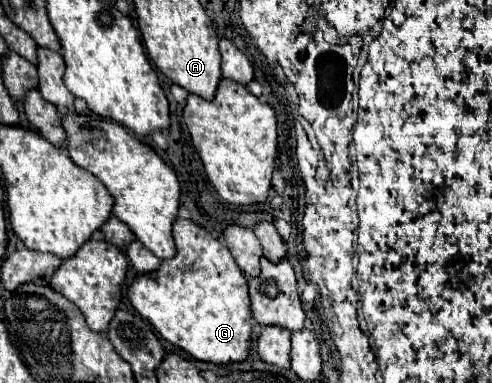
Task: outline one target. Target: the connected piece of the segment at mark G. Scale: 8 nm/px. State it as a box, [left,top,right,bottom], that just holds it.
[128,218,252,364]

